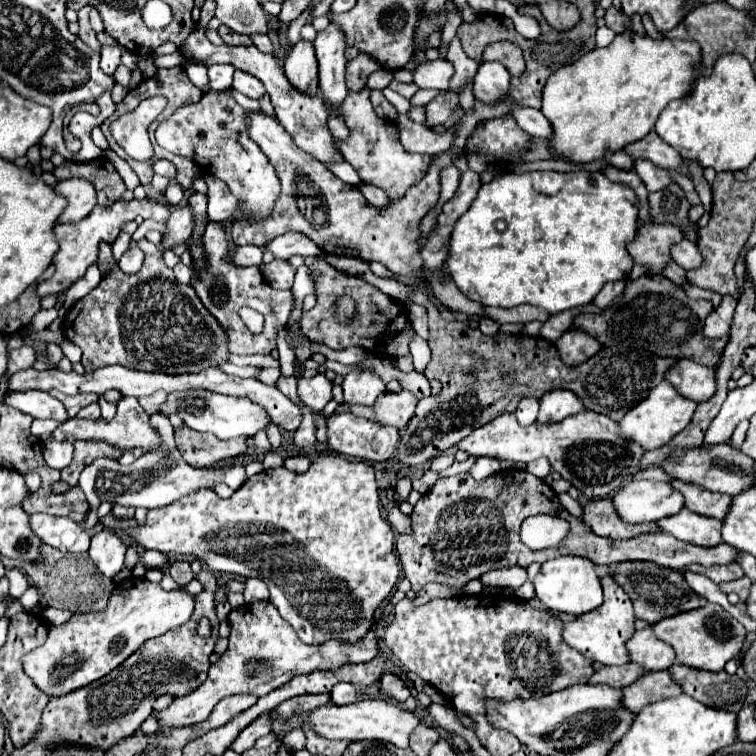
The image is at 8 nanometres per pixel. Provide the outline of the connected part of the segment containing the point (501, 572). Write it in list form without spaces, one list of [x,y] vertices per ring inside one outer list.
[[[504,567],[488,571],[480,577],[484,589],[518,589],[526,581],[526,569]]]

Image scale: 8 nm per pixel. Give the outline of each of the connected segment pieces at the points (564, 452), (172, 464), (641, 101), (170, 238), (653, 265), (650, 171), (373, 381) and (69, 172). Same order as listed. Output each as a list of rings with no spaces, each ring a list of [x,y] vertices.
[[[506,411],[492,423],[478,427],[478,431],[472,431],[468,437],[456,443],[456,449],[462,449],[474,457],[490,457],[512,463],[530,463],[538,457],[548,457],[552,469],[588,499],[608,497],[612,491],[620,489],[638,471],[640,457],[644,455],[644,449],[638,443],[618,435],[612,419],[594,411],[582,411],[558,423],[532,423],[528,427],[522,427],[516,421],[516,413]]]
[[[156,413],[152,415],[152,427],[156,427],[164,439],[164,451],[160,453],[146,453],[140,459],[136,459],[132,465],[124,467],[120,465],[116,459],[108,459],[108,457],[100,457],[94,459],[94,463],[90,463],[82,475],[80,475],[80,489],[84,491],[88,503],[90,503],[90,511],[94,517],[94,511],[98,509],[98,505],[102,501],[114,503],[114,505],[124,505],[124,507],[164,507],[192,491],[198,491],[200,487],[214,487],[216,483],[224,481],[226,485],[230,485],[232,489],[238,489],[244,481],[244,465],[240,461],[226,465],[222,469],[198,469],[198,467],[190,467],[182,455],[178,453],[178,449],[174,447],[174,435],[172,435],[172,425],[168,421],[168,417]]]
[[[626,29],[624,33],[616,35],[614,41],[612,41],[608,47],[588,51],[588,53],[586,53],[584,57],[580,57],[576,63],[570,63],[570,65],[560,67],[558,71],[554,71],[554,73],[548,77],[548,81],[546,81],[546,85],[544,85],[544,93],[542,93],[542,113],[544,113],[544,117],[546,117],[546,119],[550,121],[550,125],[552,125],[552,137],[548,139],[550,151],[552,151],[558,159],[568,159],[570,163],[578,163],[578,165],[580,165],[580,163],[590,163],[590,161],[602,159],[602,157],[606,155],[606,151],[614,153],[614,151],[620,151],[620,149],[624,149],[626,145],[630,145],[630,143],[634,143],[634,141],[644,139],[644,137],[654,129],[654,123],[656,123],[660,111],[662,111],[672,99],[680,99],[680,97],[688,95],[690,85],[692,85],[692,81],[694,81],[694,65],[696,65],[698,61],[700,61],[700,47],[696,47],[692,41],[676,41],[676,39],[674,39],[674,41],[672,41],[672,39],[654,41],[654,39],[650,39],[648,35],[646,35],[646,37],[640,37],[640,35],[632,33],[630,29]]]
[[[178,205],[172,209],[172,215],[166,223],[166,231],[162,233],[162,243],[160,243],[160,251],[170,251],[174,245],[180,245],[184,241],[190,239],[192,233],[192,213],[188,207]]]
[[[672,223],[640,225],[636,239],[628,243],[628,253],[636,263],[648,269],[648,277],[654,277],[672,263],[670,247],[680,243],[680,239],[684,239],[684,233]]]
[[[636,159],[634,161],[634,171],[638,173],[638,177],[644,181],[648,191],[660,191],[664,189],[668,183],[672,183],[670,175],[666,169],[656,167],[654,163],[650,163],[648,159]]]
[[[356,369],[348,373],[342,381],[344,389],[344,405],[374,405],[376,397],[386,389],[384,381],[372,371]]]
[[[98,157],[98,159],[88,161],[88,163],[66,161],[62,167],[54,169],[54,177],[58,181],[72,179],[72,177],[88,179],[94,185],[94,189],[96,189],[98,205],[112,205],[126,191],[124,181],[120,179],[118,171],[104,157]]]

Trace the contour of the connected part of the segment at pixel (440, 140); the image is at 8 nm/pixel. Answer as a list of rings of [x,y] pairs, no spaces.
[[[396,115],[394,123],[400,131],[400,141],[402,147],[408,153],[428,153],[428,155],[436,155],[442,151],[452,149],[452,143],[456,139],[454,129],[446,129],[444,133],[438,133],[426,125],[420,123],[412,123],[406,115]]]

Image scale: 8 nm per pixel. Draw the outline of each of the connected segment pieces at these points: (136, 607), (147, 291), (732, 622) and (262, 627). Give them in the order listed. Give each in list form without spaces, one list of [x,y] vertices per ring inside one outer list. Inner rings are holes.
[[[126,579],[112,591],[106,611],[72,615],[62,625],[52,625],[48,641],[24,655],[26,675],[48,695],[66,695],[80,689],[128,659],[146,639],[164,635],[170,629],[184,625],[194,611],[194,595],[184,591],[164,591],[148,579]]]
[[[100,243],[98,267],[102,281],[86,297],[76,301],[64,319],[64,335],[82,349],[86,373],[100,367],[122,365],[136,371],[164,371],[166,375],[202,373],[228,363],[228,335],[212,319],[192,285],[176,281],[172,269],[168,277],[150,279],[146,285],[138,273],[126,275],[116,265],[110,245]]]
[[[706,603],[704,607],[694,611],[664,617],[652,625],[652,631],[658,639],[672,645],[678,663],[706,671],[722,671],[726,661],[730,661],[740,651],[746,637],[744,627],[730,613],[714,603]]]
[[[270,601],[262,603],[250,603],[240,609],[234,609],[230,613],[230,645],[220,655],[220,659],[210,667],[208,679],[190,695],[184,695],[180,699],[174,699],[174,703],[162,711],[156,713],[162,721],[164,729],[168,727],[186,727],[196,725],[200,721],[206,721],[212,713],[214,705],[230,695],[250,693],[256,697],[268,695],[270,691],[286,685],[298,675],[310,675],[314,671],[338,671],[344,665],[358,665],[364,661],[370,661],[378,653],[376,635],[374,631],[368,631],[364,639],[356,643],[342,643],[338,639],[330,639],[322,645],[306,645],[300,643],[296,633],[292,631],[290,623],[280,619],[280,613]]]

